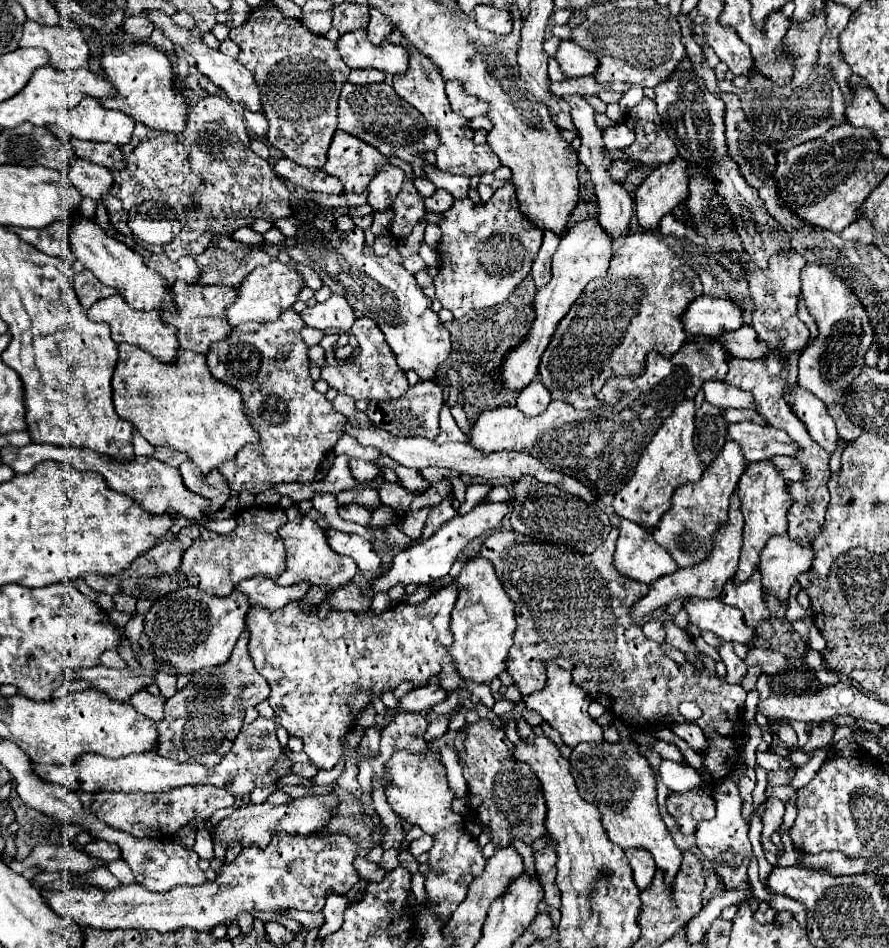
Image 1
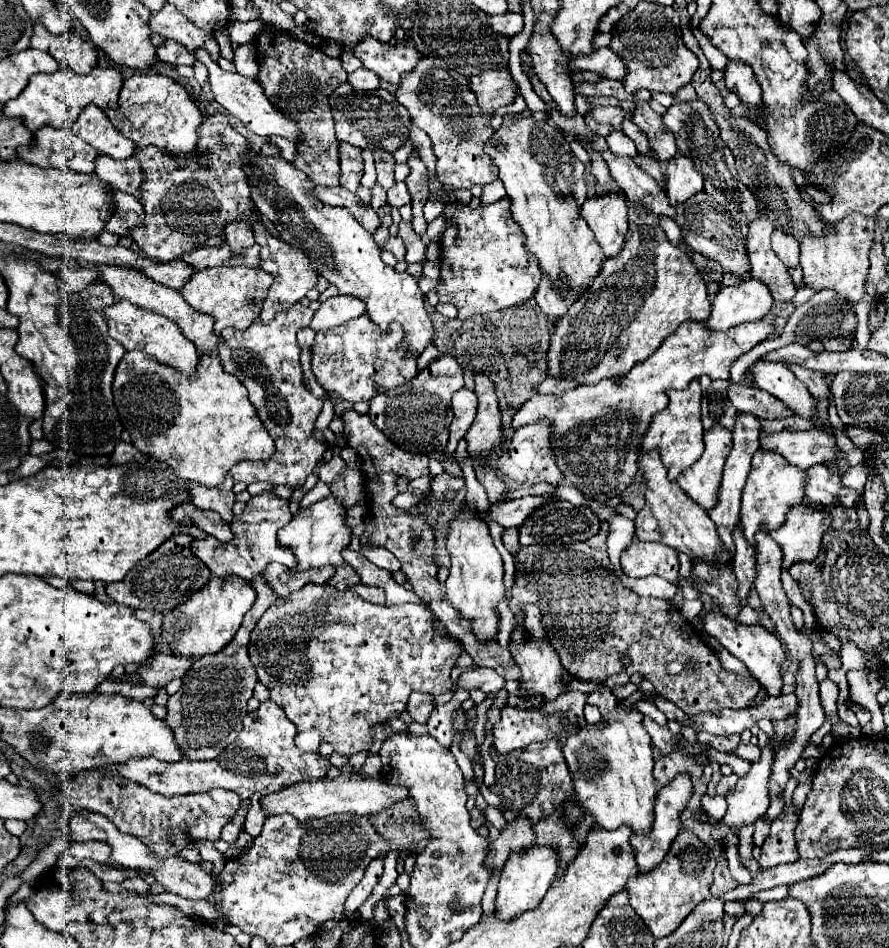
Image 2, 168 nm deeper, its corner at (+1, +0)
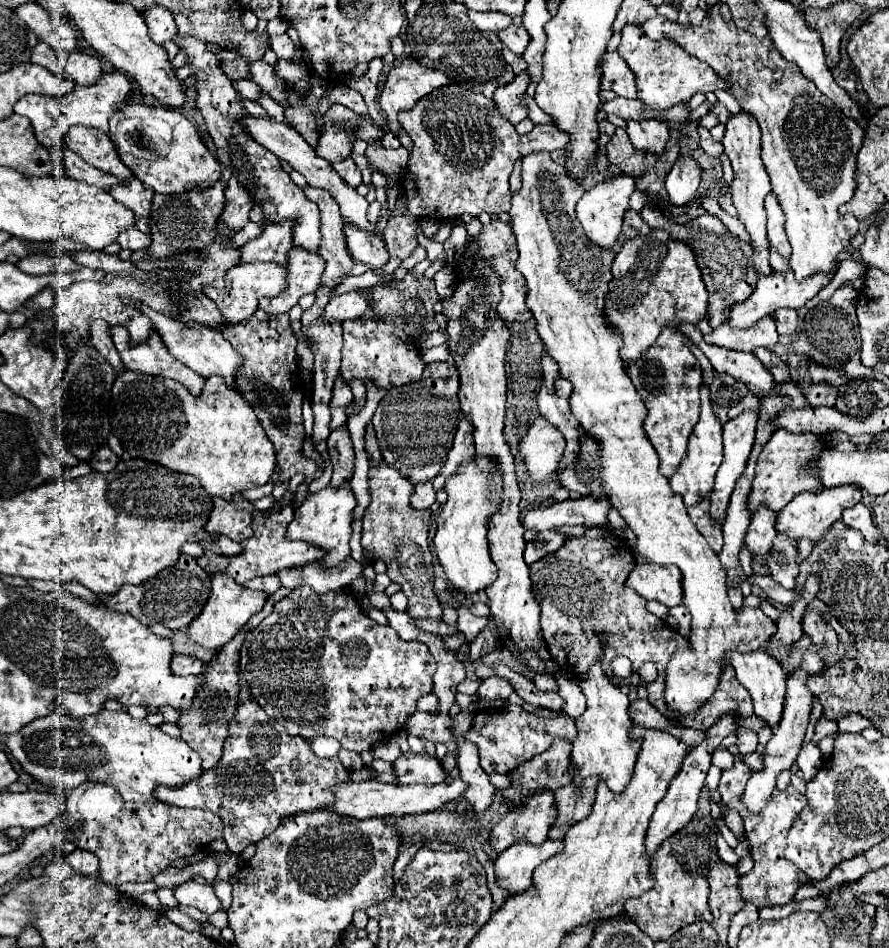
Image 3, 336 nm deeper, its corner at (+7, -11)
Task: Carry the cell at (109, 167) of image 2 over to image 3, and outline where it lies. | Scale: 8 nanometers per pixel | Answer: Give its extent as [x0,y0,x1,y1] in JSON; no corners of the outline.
[107,178,153,224]

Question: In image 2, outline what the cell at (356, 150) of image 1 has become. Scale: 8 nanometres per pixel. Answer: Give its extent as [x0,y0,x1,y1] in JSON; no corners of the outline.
[339,143,363,191]

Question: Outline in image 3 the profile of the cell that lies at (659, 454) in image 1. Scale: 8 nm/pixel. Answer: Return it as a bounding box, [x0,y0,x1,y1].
[627,328,699,478]

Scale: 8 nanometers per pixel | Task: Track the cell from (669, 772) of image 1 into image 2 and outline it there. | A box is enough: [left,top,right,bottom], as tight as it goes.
[703,795,727,821]

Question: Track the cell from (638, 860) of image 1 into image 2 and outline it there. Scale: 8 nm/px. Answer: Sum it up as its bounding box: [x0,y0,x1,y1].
[631,773,693,871]

